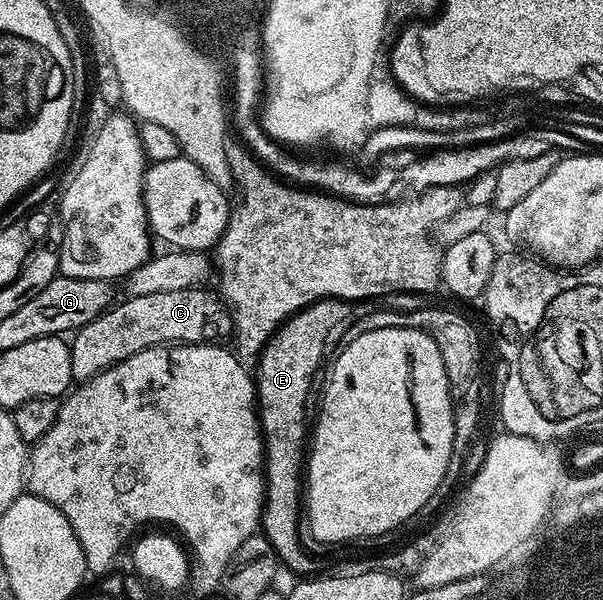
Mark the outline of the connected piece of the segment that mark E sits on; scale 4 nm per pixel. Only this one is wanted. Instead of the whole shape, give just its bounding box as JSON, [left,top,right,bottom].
[255,297,371,575]

